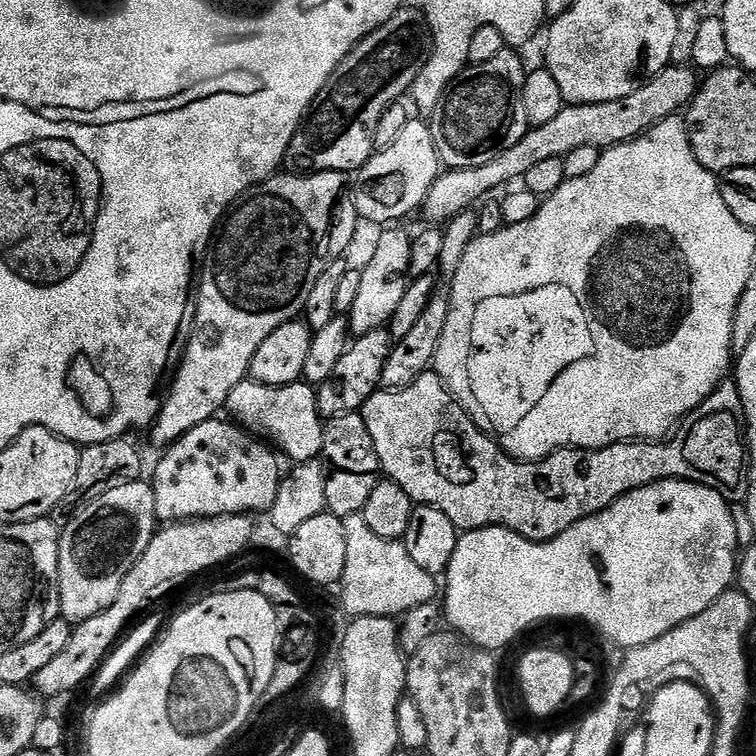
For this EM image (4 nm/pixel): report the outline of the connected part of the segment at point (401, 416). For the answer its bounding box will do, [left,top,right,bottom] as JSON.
[362,370,750,540]

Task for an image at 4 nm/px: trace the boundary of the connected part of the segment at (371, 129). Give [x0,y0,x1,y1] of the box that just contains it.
[287,6,432,174]

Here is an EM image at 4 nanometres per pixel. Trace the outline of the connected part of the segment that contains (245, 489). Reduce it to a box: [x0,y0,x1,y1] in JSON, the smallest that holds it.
[150,419,282,525]

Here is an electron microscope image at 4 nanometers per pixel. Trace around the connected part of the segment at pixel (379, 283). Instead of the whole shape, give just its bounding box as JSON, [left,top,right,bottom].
[346,226,413,337]

